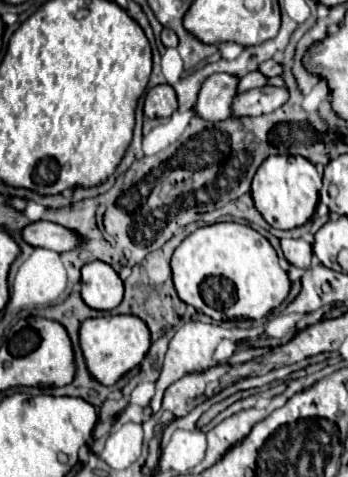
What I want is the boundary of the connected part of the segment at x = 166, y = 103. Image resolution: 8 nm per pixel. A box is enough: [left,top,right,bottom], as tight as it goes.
[143,84,177,118]

